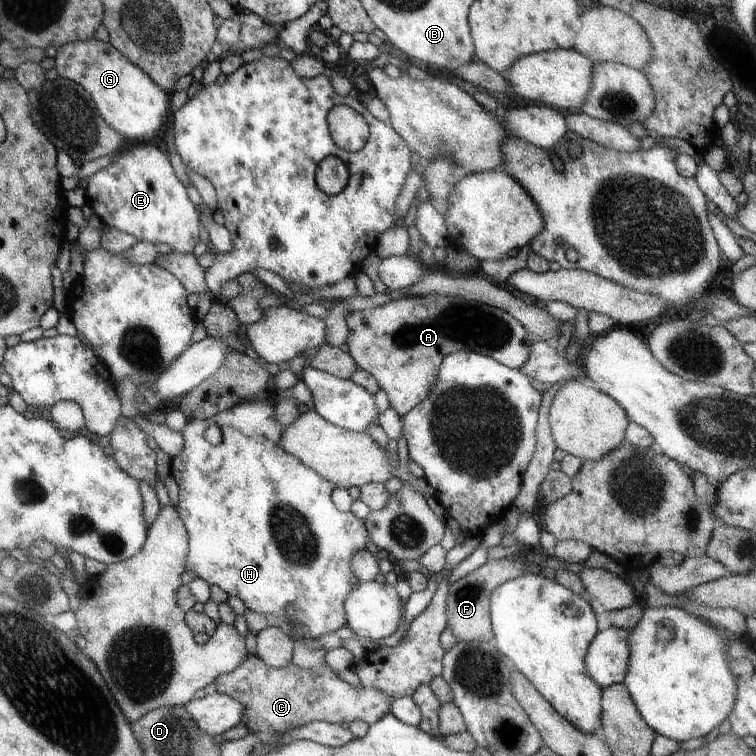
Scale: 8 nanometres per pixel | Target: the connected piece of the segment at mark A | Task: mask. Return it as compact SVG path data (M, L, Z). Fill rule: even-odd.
M432 294L391 300L375 308L353 311L345 318L347 336L345 342L349 356L357 367L377 379L379 388L385 392L389 406L400 417L407 414L427 396L437 376L441 359L457 351L473 351L488 356L510 369L517 369L527 360L531 340L527 331L504 310L467 300L458 296Z

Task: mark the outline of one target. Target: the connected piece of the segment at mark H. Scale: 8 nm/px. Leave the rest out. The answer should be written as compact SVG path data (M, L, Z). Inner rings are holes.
M245 400L243 402L239 402L237 404L234 404L232 407L226 408L225 410L222 410L221 412L218 412L215 414L215 416L211 416L211 418L204 418L203 420L199 419L193 419L188 420L187 424L183 427L183 430L180 432L183 437L183 448L181 448L181 452L179 454L176 454L174 457L170 459L170 474L173 476L177 486L178 486L178 503L175 506L177 509L177 514L179 515L179 518L183 521L183 524L185 526L185 530L188 536L188 551L185 557L185 569L189 570L189 572L193 572L195 577L202 578L207 582L208 585L215 584L215 586L219 586L223 592L226 592L228 595L235 595L239 600L241 600L244 604L244 608L247 608L247 610L253 610L253 612L259 612L259 614L273 614L273 616L280 616L281 620L288 623L288 626L291 626L294 630L294 624L292 622L295 622L298 630L298 627L301 626L301 628L304 628L303 632L309 633L309 636L311 636L313 639L315 637L319 637L323 634L327 634L329 632L333 633L334 630L337 630L339 627L345 625L345 610L343 610L343 600L347 598L347 594L351 592L351 588L355 588L357 584L359 584L360 580L357 579L355 582L353 582L353 573L351 570L349 570L349 558L351 557L351 554L353 552L357 552L357 550L361 550L361 548L365 549L365 544L367 544L367 530L365 530L365 523L363 520L359 520L359 518L356 518L351 511L343 512L339 511L331 501L331 490L335 487L331 482L327 482L325 478L321 478L315 470L311 470L309 466L305 466L299 458L295 458L295 456L291 456L291 454L287 454L283 448L281 448L281 434L283 434L284 427L277 422L275 418L273 418L273 405L271 404L265 404L265 402L257 401L257 400ZM217 424L219 427L219 430L222 434L222 440L217 445L212 445L209 442L205 441L205 438L203 437L203 432L205 428L207 428L209 425ZM296 605L298 610L295 612L292 607Z

